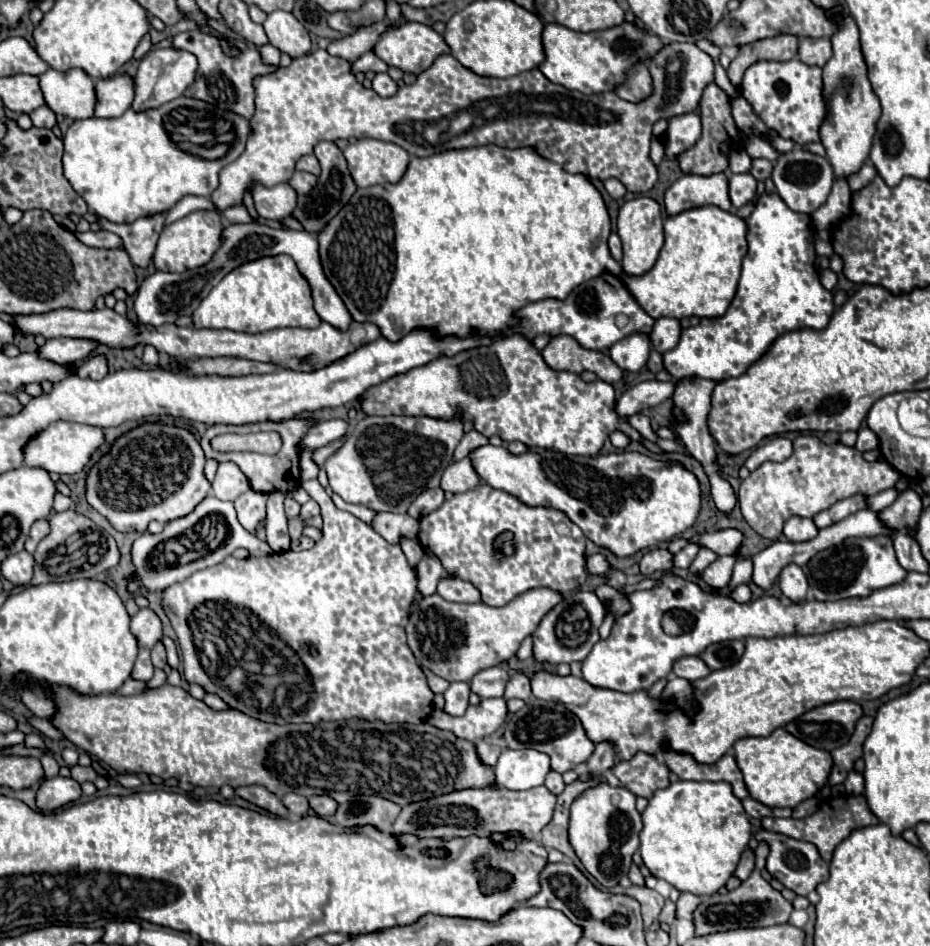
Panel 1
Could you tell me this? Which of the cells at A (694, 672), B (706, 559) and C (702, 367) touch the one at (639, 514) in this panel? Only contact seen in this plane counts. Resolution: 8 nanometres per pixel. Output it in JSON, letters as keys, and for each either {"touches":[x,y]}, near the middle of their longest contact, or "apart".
{"A":"apart","B":"apart","C":"apart"}

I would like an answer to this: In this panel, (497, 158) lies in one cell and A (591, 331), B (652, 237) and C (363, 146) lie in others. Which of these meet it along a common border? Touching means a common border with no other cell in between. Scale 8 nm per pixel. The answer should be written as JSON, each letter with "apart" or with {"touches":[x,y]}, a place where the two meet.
{"A":{"touches":[560,299]},"B":{"touches":[622,268]},"C":{"touches":[388,182]}}

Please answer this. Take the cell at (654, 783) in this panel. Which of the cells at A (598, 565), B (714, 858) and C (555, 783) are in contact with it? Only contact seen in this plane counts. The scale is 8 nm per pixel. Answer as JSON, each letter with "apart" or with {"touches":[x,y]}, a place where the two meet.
{"A":"apart","B":{"touches":[658,789]},"C":"apart"}

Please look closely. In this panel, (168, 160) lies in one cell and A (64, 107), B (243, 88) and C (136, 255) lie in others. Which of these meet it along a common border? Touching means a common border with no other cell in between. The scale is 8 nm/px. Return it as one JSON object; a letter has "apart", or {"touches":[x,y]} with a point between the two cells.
{"A":{"touches":[83,118]},"B":{"touches":[216,106]},"C":{"touches":[132,221]}}

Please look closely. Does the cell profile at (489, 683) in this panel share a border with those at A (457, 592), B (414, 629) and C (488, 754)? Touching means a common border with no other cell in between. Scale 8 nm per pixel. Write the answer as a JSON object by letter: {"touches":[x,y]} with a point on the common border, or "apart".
{"A":"apart","B":{"touches":[483,670]},"C":"apart"}

